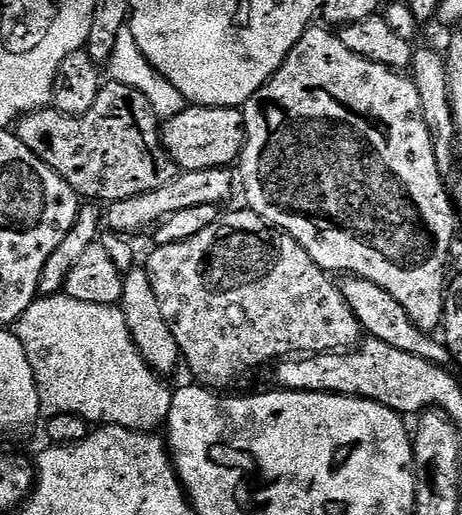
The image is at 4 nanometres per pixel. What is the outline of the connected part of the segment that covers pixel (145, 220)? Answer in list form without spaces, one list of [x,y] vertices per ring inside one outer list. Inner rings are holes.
[[[205,168],[204,170],[189,170],[180,173],[169,184],[157,188],[153,192],[145,192],[141,196],[133,196],[129,200],[112,202],[106,207],[105,222],[112,231],[128,236],[135,236],[138,230],[154,227],[163,221],[168,214],[181,212],[181,208],[193,208],[197,204],[213,204],[222,207],[223,202],[231,198],[231,193],[237,190],[237,178],[227,168]]]

